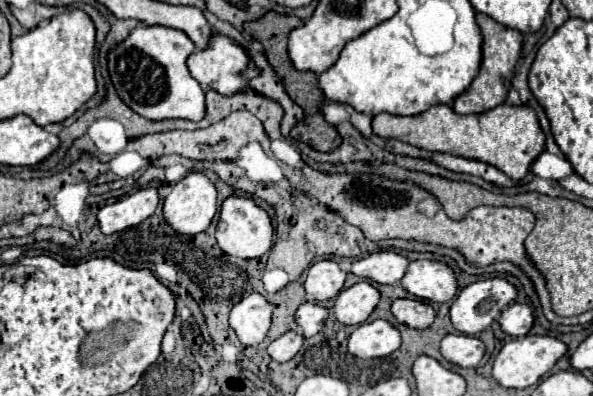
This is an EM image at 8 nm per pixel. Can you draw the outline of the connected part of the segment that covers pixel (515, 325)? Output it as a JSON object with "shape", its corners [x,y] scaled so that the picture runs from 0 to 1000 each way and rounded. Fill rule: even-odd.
{"shape":[[[863,765],[863,770],[857,770],[857,780],[850,780],[840,816],[843,816],[843,826],[853,846],[880,851],[897,831],[901,801],[897,801],[897,785],[894,785],[890,770]]]}

